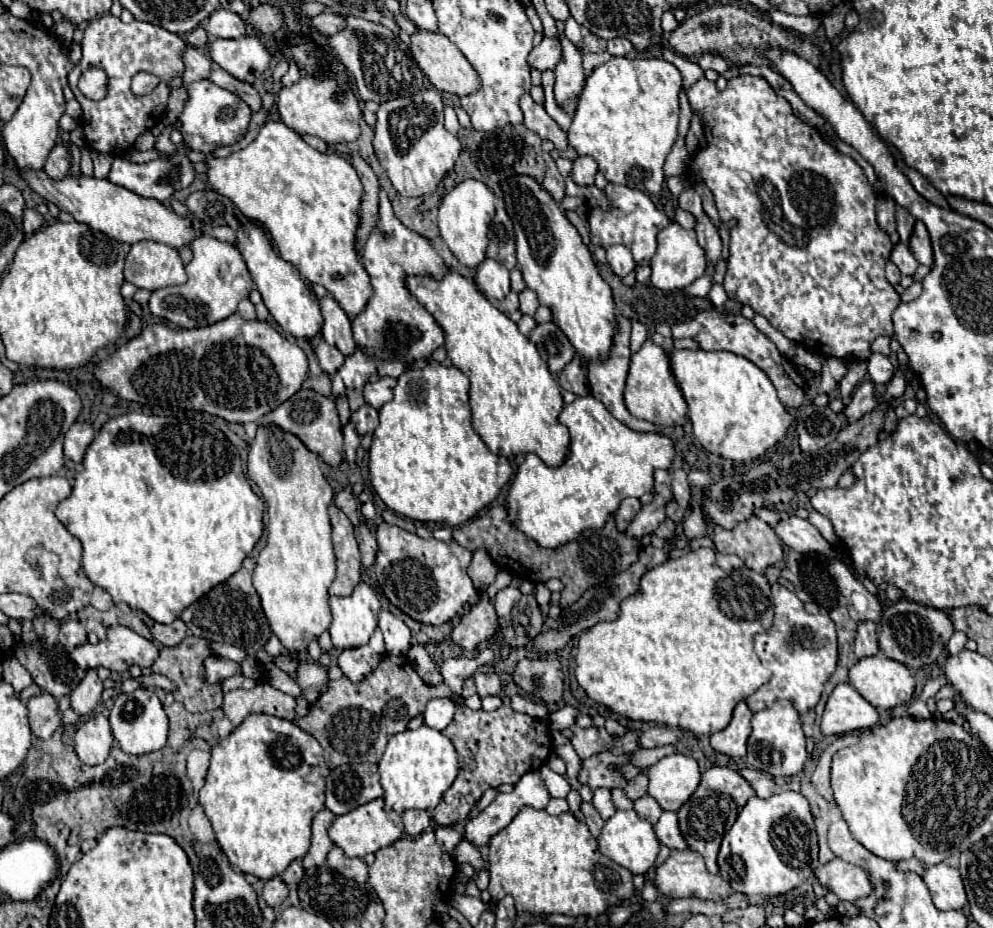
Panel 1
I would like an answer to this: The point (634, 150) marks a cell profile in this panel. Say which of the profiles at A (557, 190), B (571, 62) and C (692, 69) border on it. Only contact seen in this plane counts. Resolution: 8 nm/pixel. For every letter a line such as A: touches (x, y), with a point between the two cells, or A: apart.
A: apart
B: touches (583, 85)
C: touches (677, 70)

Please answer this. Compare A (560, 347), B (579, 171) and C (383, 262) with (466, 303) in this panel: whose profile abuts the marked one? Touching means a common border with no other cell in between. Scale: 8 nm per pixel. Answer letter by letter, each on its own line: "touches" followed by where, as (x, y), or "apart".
A: touches (541, 356)
B: apart
C: touches (423, 305)

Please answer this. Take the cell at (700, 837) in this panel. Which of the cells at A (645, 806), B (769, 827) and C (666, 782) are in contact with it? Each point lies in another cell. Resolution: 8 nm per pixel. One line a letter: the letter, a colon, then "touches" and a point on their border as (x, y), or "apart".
A: apart
B: touches (719, 849)
C: touches (692, 794)

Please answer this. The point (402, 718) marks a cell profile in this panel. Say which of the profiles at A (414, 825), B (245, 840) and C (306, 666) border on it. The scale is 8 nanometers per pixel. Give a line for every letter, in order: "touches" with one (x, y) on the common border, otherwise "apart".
A: apart
B: touches (315, 740)
C: touches (321, 693)

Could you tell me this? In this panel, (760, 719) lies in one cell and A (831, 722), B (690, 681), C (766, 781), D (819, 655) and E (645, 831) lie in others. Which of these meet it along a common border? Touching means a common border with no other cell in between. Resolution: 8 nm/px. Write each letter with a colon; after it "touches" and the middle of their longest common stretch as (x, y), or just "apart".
A: apart
B: apart
C: touches (761, 770)
D: touches (781, 699)
E: apart

